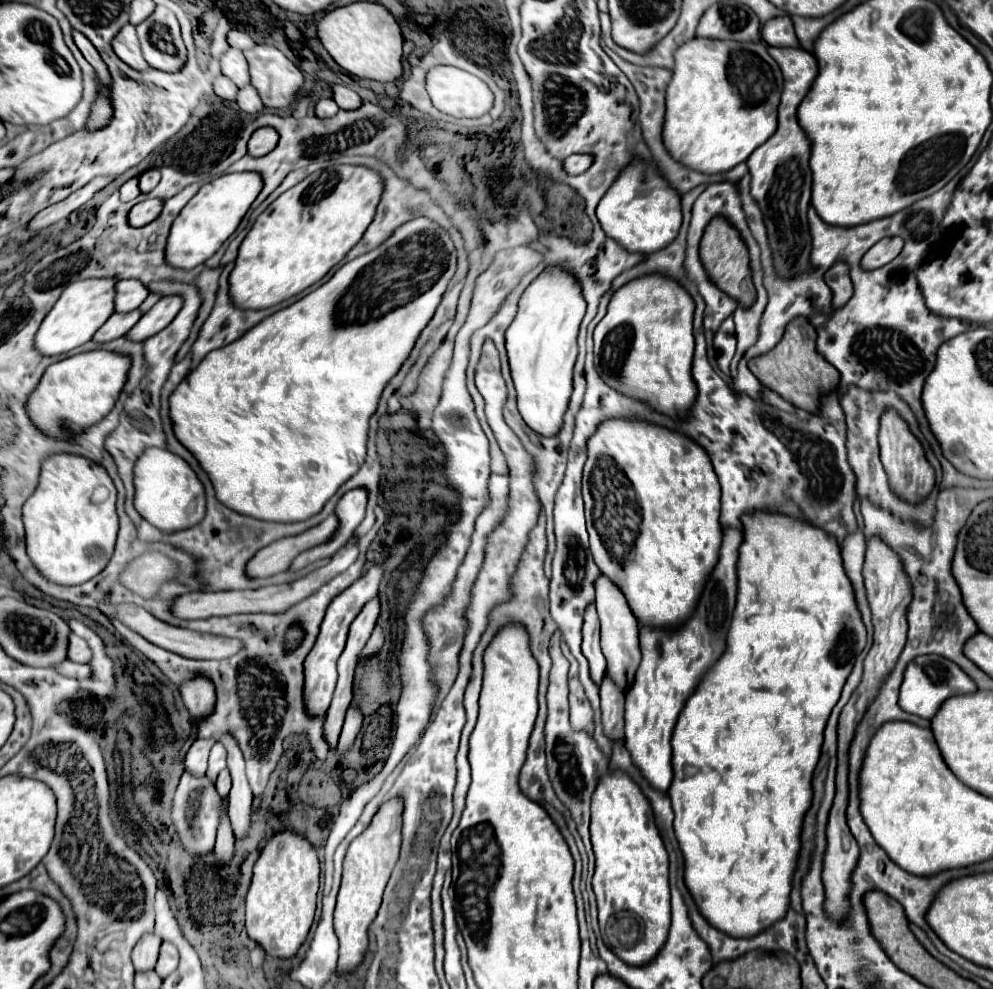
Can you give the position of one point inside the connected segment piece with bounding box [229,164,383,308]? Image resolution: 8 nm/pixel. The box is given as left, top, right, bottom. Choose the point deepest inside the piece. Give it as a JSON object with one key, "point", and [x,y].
{"point":[292,245]}

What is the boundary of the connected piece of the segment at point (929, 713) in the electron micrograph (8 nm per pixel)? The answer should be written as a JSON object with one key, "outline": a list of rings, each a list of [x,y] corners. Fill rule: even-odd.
{"outline":[[[925,654],[925,656],[917,656],[915,660],[911,660],[911,664],[907,664],[905,674],[903,674],[903,684],[899,690],[899,706],[909,714],[931,720],[935,716],[935,712],[939,710],[939,706],[949,696],[969,694],[975,690],[977,690],[975,682],[957,664],[953,664],[951,660],[937,656],[937,654]]]}

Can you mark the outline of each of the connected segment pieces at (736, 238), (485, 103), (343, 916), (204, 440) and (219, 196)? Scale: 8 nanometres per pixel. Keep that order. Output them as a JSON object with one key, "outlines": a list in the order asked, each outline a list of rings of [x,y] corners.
{"outlines":[[[[715,216],[709,222],[709,226],[705,228],[703,240],[701,240],[699,254],[701,254],[701,262],[707,270],[707,274],[723,292],[727,292],[731,298],[735,296],[735,300],[741,302],[743,306],[751,306],[751,302],[755,302],[755,288],[753,288],[751,266],[749,266],[749,250],[743,242],[739,230],[727,218]]],[[[455,66],[431,68],[427,74],[427,92],[429,92],[435,108],[439,108],[441,112],[451,114],[455,118],[479,118],[493,108],[493,92],[489,90],[489,86],[481,78],[477,78],[465,70],[459,70]]],[[[391,798],[383,802],[379,812],[373,816],[369,828],[363,834],[359,834],[347,850],[343,862],[341,890],[335,908],[335,932],[339,938],[339,966],[337,966],[339,970],[353,970],[355,966],[359,966],[367,950],[367,928],[377,916],[385,884],[399,858],[401,824],[403,824],[401,814],[403,814],[401,798]]],[[[419,216],[415,220],[409,220],[407,224],[399,226],[393,236],[387,238],[387,242],[381,244],[381,248],[375,248],[363,256],[357,256],[355,260],[343,264],[331,280],[327,280],[323,286],[315,288],[301,300],[293,302],[287,308],[281,308],[261,320],[251,332],[245,332],[239,340],[217,348],[215,352],[209,352],[209,356],[195,368],[191,370],[185,380],[179,384],[179,388],[171,394],[171,420],[177,438],[197,456],[201,462],[203,470],[209,474],[217,498],[227,504],[231,510],[237,510],[239,514],[253,516],[259,520],[269,520],[269,522],[301,522],[317,514],[323,504],[335,494],[335,490],[349,480],[365,462],[365,444],[367,444],[367,434],[369,434],[369,418],[375,414],[379,406],[379,398],[389,384],[389,380],[399,372],[403,362],[409,358],[417,336],[421,330],[429,324],[433,318],[443,292],[447,290],[447,284],[451,276],[455,274],[457,268],[457,252],[453,246],[453,240],[449,232],[435,224],[433,220]]],[[[233,172],[211,180],[185,204],[171,226],[167,240],[167,262],[177,268],[195,268],[211,258],[221,244],[237,230],[241,218],[263,188],[263,180],[255,172]]]]}

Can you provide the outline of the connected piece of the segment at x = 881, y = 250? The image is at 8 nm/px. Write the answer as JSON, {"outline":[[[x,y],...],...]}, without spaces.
{"outline":[[[895,236],[895,238],[883,238],[879,240],[861,260],[861,266],[865,270],[875,270],[875,268],[881,268],[885,264],[889,264],[891,260],[895,260],[903,248],[903,238]]]}

